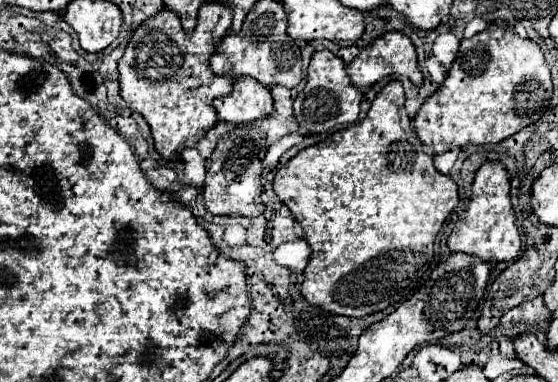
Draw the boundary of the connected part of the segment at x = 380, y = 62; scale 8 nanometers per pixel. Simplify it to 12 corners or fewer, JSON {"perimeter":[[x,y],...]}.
{"perimeter":[[397,31],[377,37],[347,65],[357,89],[383,77],[423,83],[415,47]]}

